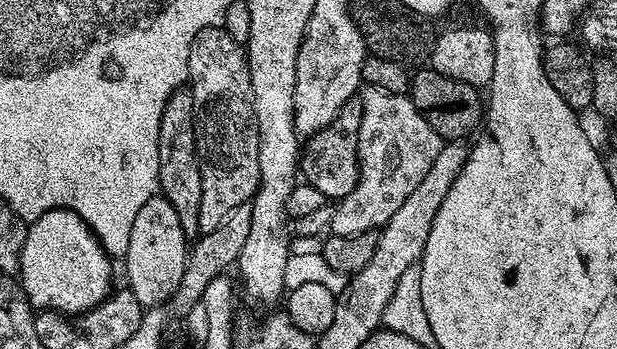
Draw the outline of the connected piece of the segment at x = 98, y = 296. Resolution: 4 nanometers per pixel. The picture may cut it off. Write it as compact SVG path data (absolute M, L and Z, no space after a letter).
M51 209L28 225L18 280L33 310L75 315L93 309L109 296L113 288L111 264L108 254L77 213Z

